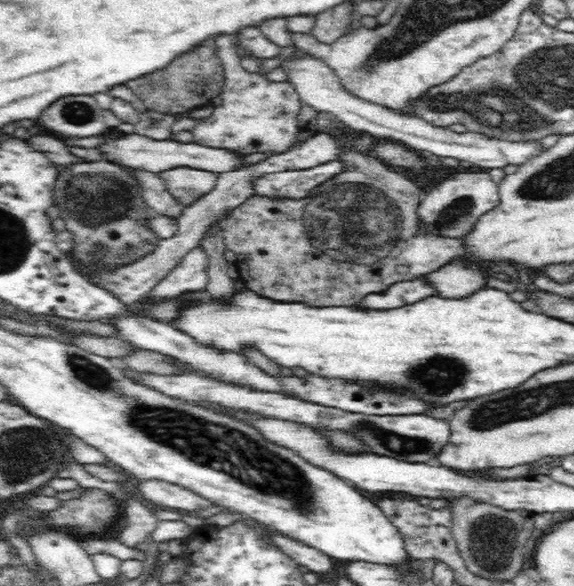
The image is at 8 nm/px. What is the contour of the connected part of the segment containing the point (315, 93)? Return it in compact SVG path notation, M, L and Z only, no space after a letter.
M296 48L287 59L279 63L278 69L282 69L286 75L286 81L292 83L297 90L300 100L313 107L319 114L329 114L333 119L343 124L347 130L366 132L378 139L391 139L407 144L410 148L421 151L429 151L433 155L441 157L453 157L458 161L469 161L471 165L483 169L499 169L505 165L518 165L525 163L532 155L543 151L539 141L527 141L527 143L511 143L489 139L480 133L454 133L447 128L437 128L419 117L401 116L401 114L373 105L364 103L342 90L337 76L320 59L307 54L304 50Z

